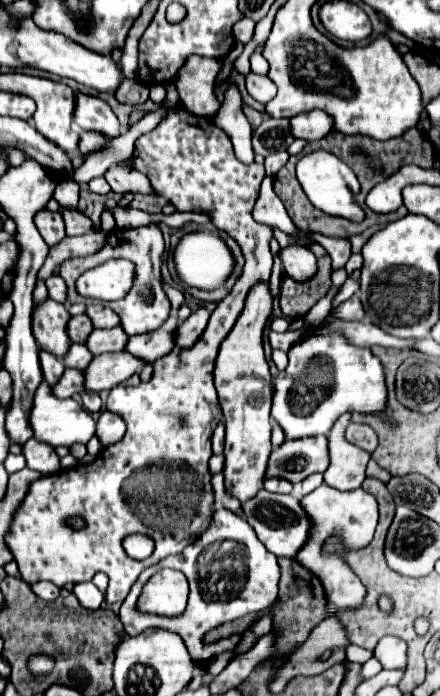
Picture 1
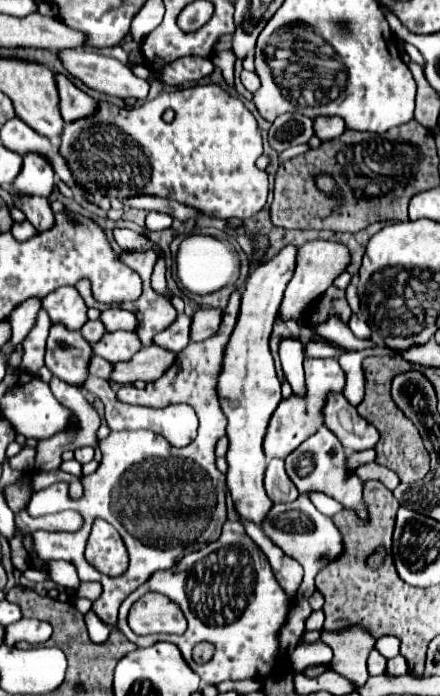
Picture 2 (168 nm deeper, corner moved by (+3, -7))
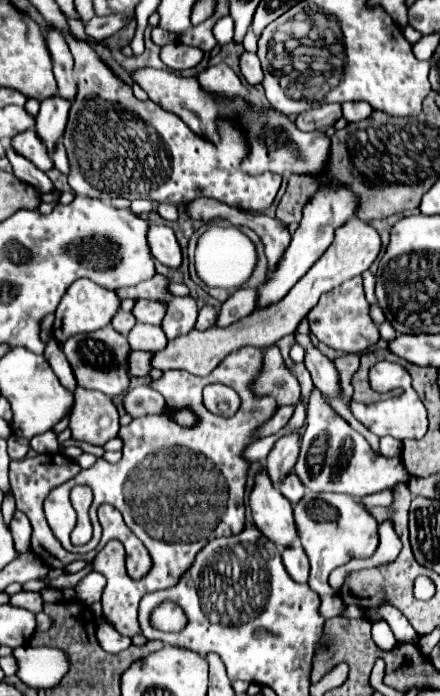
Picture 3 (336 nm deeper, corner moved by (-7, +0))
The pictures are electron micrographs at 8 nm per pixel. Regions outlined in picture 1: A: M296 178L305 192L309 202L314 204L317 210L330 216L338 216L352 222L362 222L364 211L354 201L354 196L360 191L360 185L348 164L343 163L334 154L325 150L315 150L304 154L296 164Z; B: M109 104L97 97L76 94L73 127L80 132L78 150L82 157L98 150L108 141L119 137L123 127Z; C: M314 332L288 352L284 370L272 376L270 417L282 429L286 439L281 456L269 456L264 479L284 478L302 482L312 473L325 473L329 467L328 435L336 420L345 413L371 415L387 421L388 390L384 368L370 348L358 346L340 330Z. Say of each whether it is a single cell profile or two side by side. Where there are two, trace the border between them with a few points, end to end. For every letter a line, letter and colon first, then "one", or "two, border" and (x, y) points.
A: one
B: two, border (80, 132), (82, 130), (96, 131), (108, 138)
C: two, border (325, 435), (319, 434), (297, 439), (286, 439)

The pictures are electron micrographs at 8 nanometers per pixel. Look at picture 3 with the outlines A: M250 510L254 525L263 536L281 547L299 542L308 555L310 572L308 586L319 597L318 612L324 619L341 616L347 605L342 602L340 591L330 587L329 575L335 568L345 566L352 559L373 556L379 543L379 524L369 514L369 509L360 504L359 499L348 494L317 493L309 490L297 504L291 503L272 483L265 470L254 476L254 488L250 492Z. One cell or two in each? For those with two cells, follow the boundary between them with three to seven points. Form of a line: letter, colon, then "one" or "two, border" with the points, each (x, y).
A: two, border (293, 505), (292, 518), (298, 541)

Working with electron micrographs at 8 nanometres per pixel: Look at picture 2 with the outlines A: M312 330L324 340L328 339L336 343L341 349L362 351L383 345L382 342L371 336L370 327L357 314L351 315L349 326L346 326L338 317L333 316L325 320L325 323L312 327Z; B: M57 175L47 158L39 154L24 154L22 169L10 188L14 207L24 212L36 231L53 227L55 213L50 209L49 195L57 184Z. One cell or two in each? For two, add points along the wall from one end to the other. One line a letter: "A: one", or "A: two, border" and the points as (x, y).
A: two, border (349, 326), (349, 329), (356, 336), (361, 338), (371, 337)
B: two, border (13, 194), (38, 194), (47, 198)

